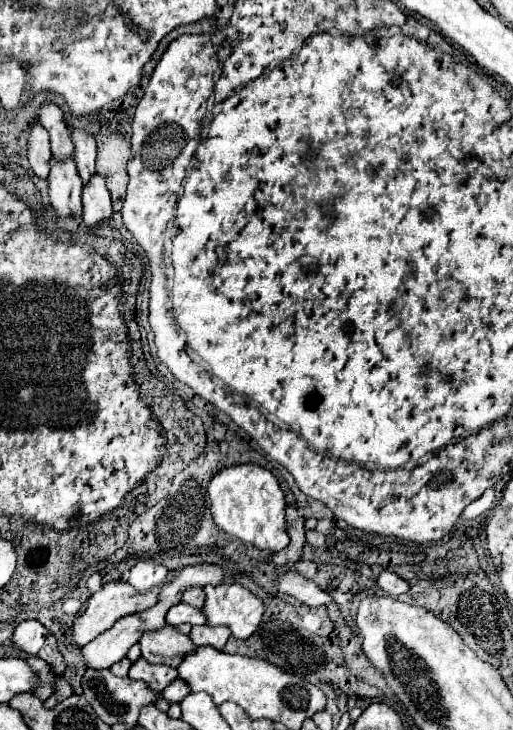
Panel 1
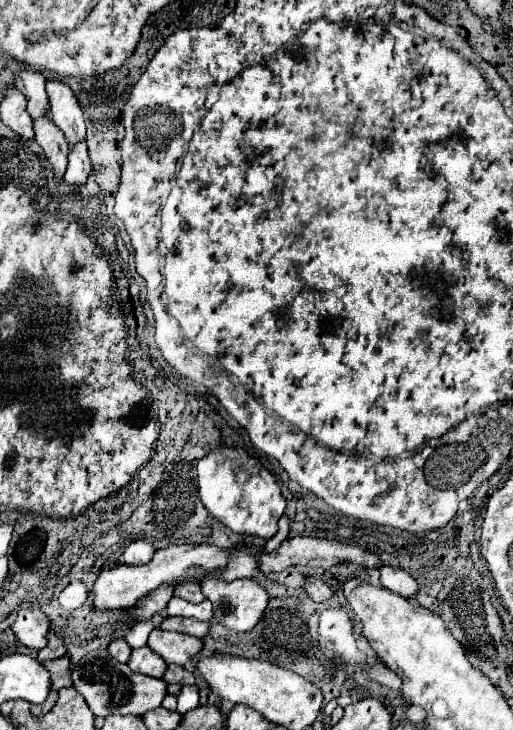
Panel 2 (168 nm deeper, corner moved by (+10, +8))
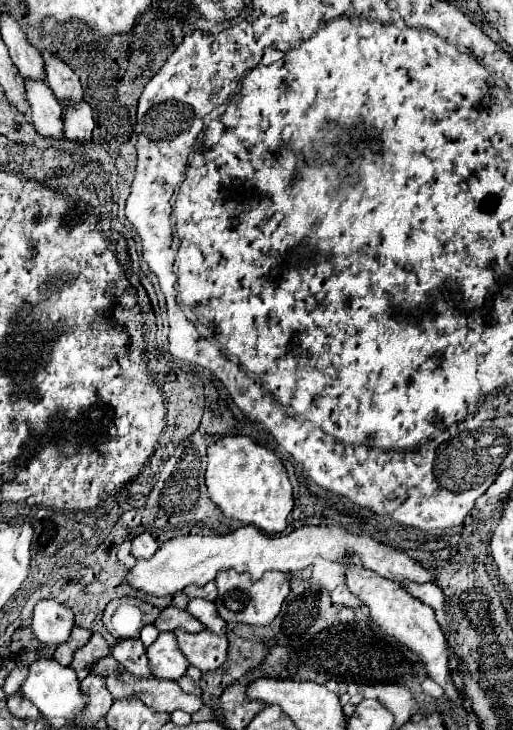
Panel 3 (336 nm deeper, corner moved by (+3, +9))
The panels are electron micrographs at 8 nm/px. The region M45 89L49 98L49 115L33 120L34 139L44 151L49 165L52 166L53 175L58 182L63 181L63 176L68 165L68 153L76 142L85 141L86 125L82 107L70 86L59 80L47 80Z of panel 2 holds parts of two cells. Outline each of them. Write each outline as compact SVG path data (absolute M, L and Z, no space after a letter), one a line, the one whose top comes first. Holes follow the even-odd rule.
M48 79L45 89L49 98L49 115L64 133L68 145L72 147L76 142L85 141L87 133L85 119L76 93L59 80Z
M45 115L33 120L34 139L44 151L49 165L52 166L53 175L58 182L63 181L63 176L68 165L68 153L71 146L60 127L52 121L51 115Z

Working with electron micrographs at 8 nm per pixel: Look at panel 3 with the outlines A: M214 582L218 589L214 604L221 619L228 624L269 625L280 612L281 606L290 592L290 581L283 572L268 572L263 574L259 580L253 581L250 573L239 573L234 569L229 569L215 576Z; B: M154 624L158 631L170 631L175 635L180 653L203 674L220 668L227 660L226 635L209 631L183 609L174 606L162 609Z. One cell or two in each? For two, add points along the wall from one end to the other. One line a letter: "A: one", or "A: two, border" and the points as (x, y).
A: one
B: two, border (205, 629), (202, 628), (198, 632), (189, 632), (182, 628), (176, 628), (172, 632)

